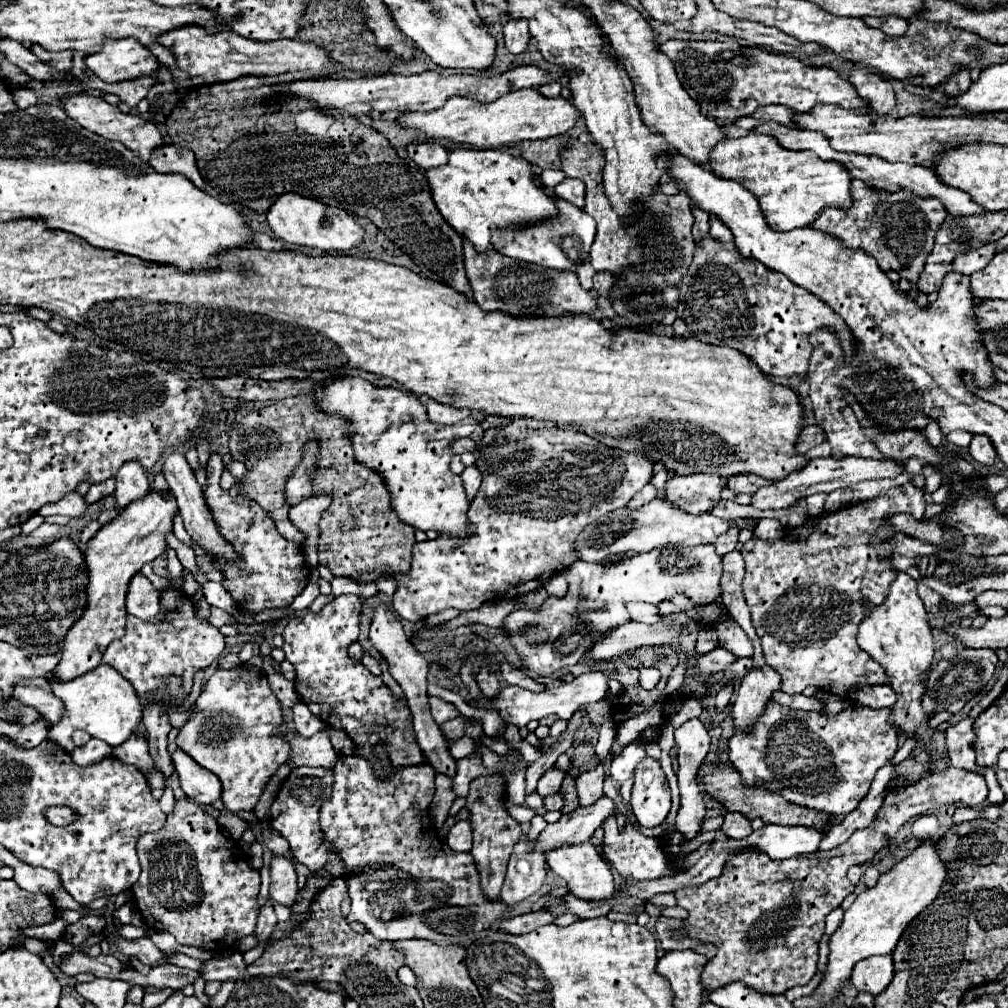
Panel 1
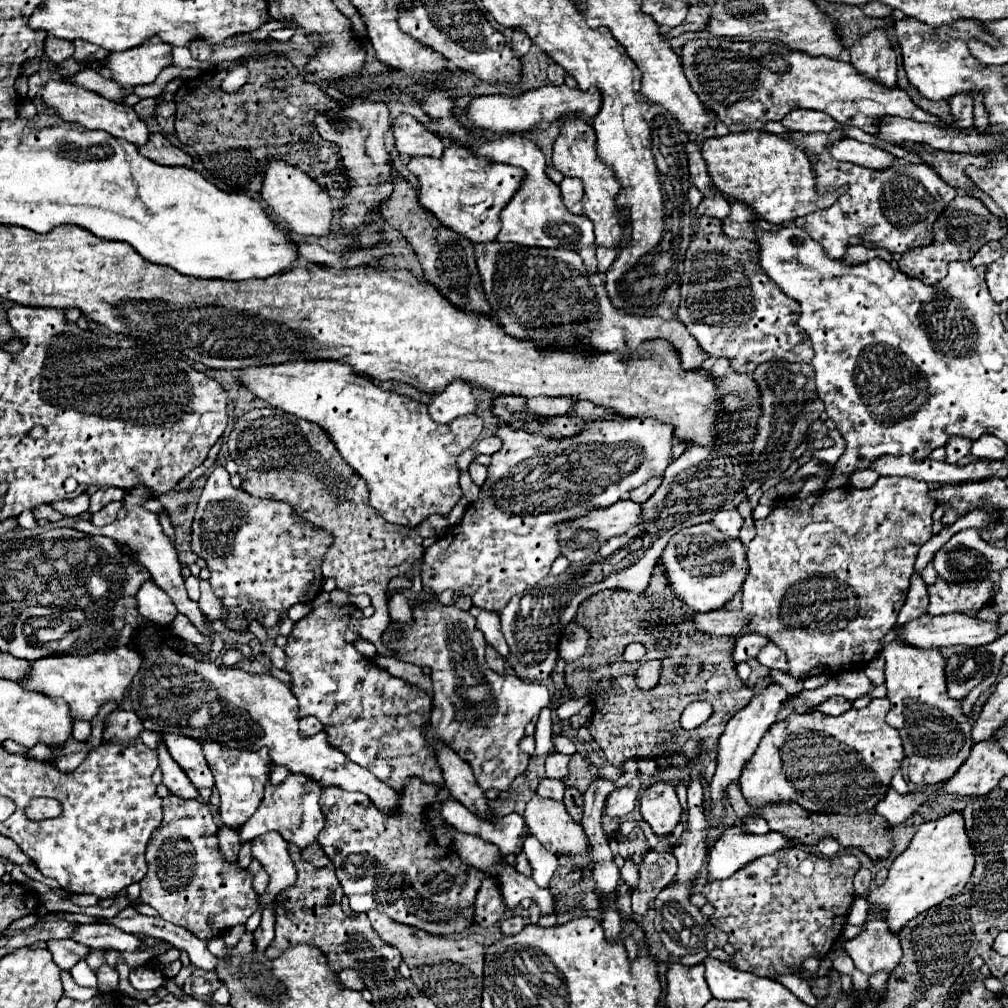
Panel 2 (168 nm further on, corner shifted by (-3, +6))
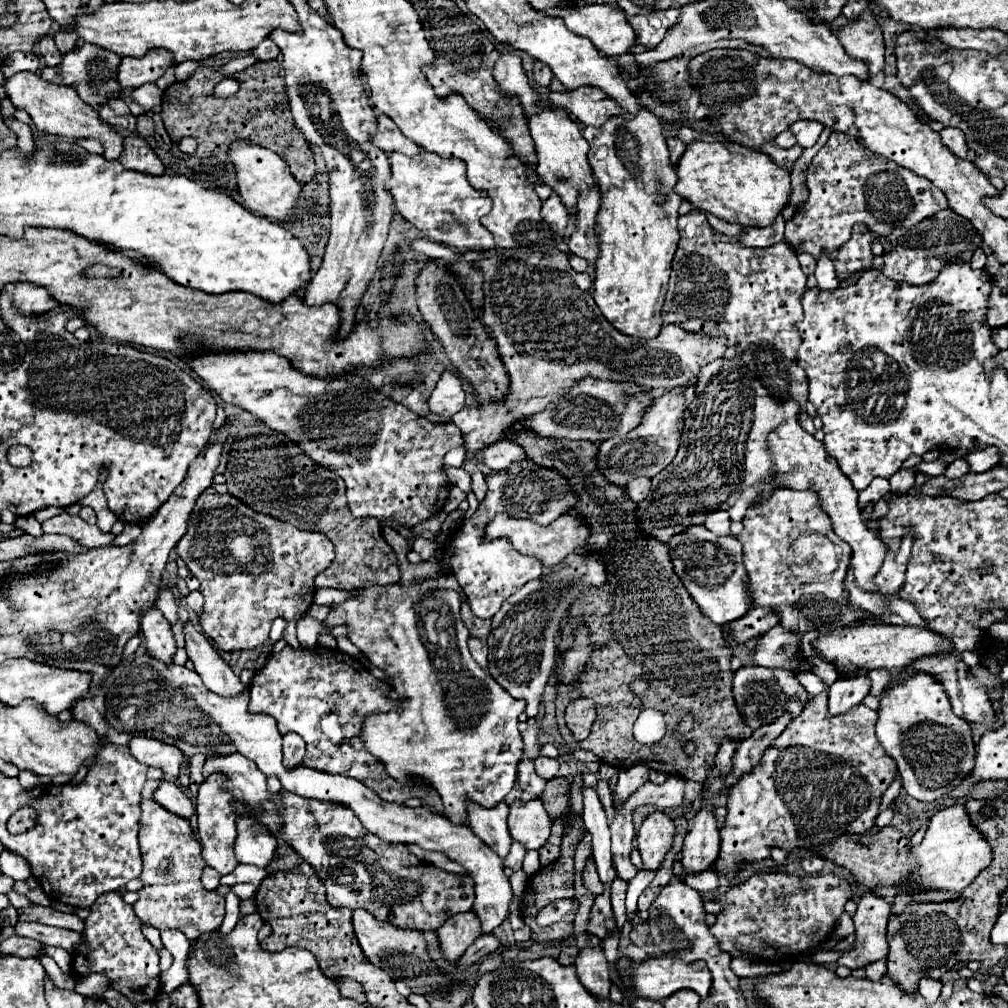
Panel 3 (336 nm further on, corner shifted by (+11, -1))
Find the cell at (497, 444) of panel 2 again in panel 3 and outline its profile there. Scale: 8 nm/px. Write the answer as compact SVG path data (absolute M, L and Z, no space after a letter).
M498 440L498 444L490 444L490 448L484 448L480 456L482 456L482 464L496 472L506 470L512 462L526 458L524 450L508 440Z

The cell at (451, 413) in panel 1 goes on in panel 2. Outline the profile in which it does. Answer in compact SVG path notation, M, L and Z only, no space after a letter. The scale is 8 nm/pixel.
M454 379L448 383L448 387L442 393L436 393L432 397L432 403L428 407L432 419L436 423L448 423L456 417L474 413L476 399L472 395L472 385L468 385L462 379Z

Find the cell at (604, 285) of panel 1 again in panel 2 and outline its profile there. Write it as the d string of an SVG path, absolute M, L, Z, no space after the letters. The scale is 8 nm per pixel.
M598 245L598 247L596 247L598 271L600 271L600 273L604 273L604 271L614 263L616 255L618 255L618 247L602 247L602 245Z

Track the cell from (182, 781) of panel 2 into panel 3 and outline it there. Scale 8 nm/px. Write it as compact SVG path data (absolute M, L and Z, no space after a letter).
M160 780L158 792L154 792L154 800L164 806L166 810L182 816L182 818L190 818L194 814L194 804L192 800L174 784L168 780Z

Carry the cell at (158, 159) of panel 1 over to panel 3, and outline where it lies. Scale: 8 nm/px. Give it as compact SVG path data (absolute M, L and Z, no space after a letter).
M140 136L124 138L124 152L120 156L120 162L128 170L136 170L136 172L144 172L144 174L164 174L166 172L164 164L156 156L156 152Z

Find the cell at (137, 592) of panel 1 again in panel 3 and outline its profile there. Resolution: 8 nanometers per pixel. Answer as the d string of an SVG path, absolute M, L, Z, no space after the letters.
M156 606L146 608L146 612L142 612L140 616L140 628L146 640L146 648L150 656L156 656L158 660L172 664L172 656L176 652L176 642L170 630L170 624L166 622L166 618L162 616L162 612Z

